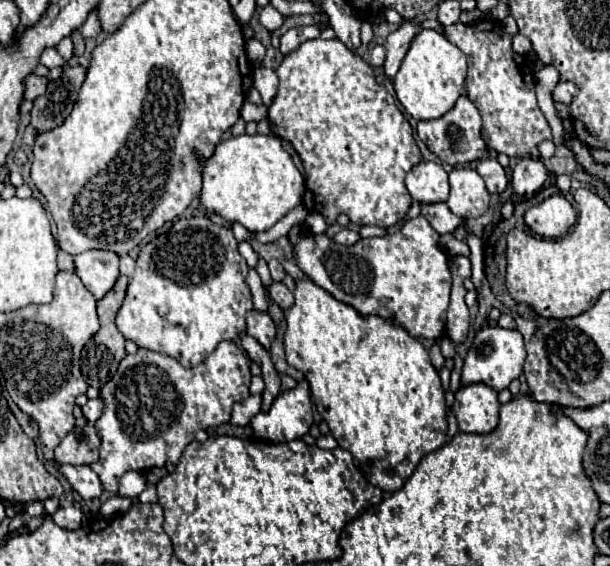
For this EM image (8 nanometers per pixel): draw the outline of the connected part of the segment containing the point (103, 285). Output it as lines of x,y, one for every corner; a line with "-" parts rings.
110,250
82,252
74,258
74,266
82,284
96,298
102,298
118,278
118,254

